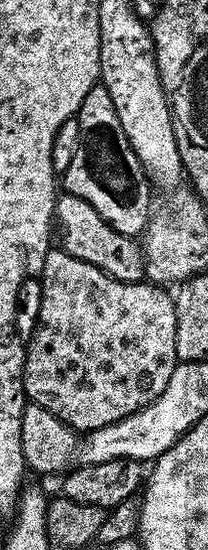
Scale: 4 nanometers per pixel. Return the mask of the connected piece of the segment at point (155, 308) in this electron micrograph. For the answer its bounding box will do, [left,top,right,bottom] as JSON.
[25,247,179,431]

